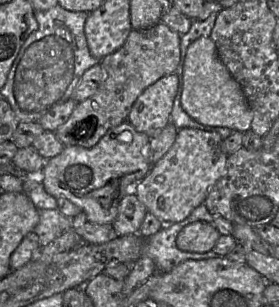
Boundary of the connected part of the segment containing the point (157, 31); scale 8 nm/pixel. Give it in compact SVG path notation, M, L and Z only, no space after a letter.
M162 21L148 29L132 29L125 43L100 61L104 68L103 82L93 96L77 104L68 120L55 130L56 137L64 146L94 147L110 128L127 121L134 102L147 87L177 71L180 44L181 35Z

